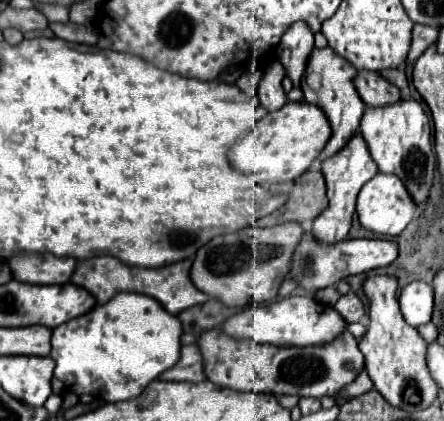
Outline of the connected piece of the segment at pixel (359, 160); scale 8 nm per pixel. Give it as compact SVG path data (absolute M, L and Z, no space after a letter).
M356 134L356 140L352 140L352 144L348 144L348 148L344 148L344 152L340 152L340 156L334 156L332 160L328 160L328 164L324 164L322 174L326 180L326 188L328 188L328 208L312 222L312 238L318 244L336 244L346 240L350 224L352 224L352 216L356 212L356 196L360 192L360 188L374 178L374 174L378 172L376 162L372 160L364 138L360 134Z

